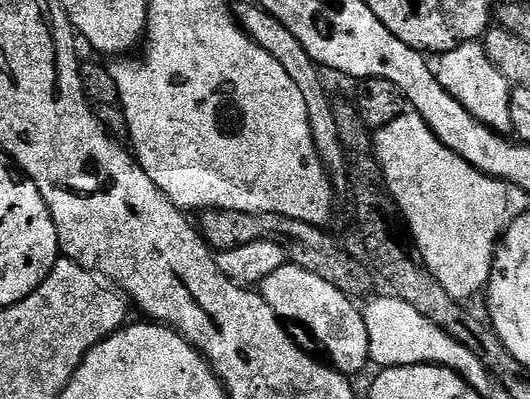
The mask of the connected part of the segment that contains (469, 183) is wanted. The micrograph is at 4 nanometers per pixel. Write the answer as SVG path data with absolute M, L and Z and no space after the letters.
M404 113L397 121L378 128L373 135L375 157L379 160L385 187L391 190L390 198L395 198L394 206L403 210L407 218L406 230L415 240L417 249L425 265L437 281L454 297L475 295L484 290L491 282L491 265L495 261L497 244L508 222L507 191L500 180L477 170L469 161L457 157L453 149L441 145L441 141L429 129L429 125L420 115Z

